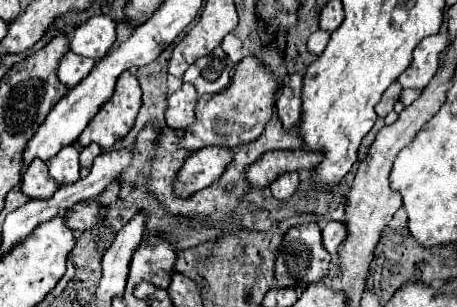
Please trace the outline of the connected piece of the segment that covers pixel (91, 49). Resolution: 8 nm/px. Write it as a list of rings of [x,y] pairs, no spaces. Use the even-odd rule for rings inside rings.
[[[94,16],[72,34],[72,52],[88,58],[104,58],[116,40],[116,22],[110,16]]]

